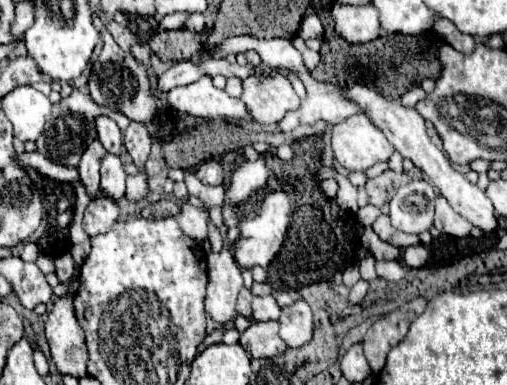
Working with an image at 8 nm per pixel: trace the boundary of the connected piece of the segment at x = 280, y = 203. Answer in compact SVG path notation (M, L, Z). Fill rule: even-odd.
M271 192L271 194L265 196L263 206L259 208L257 216L245 218L239 224L241 236L233 244L235 246L235 262L237 262L239 268L253 268L253 266L267 268L269 266L269 262L279 252L279 248L285 240L285 234L287 234L287 228L289 228L289 222L291 222L291 212L293 212L291 200L285 192Z

